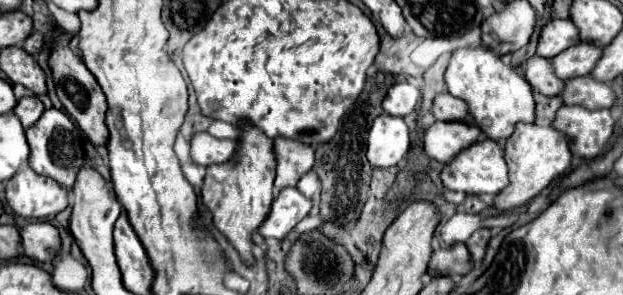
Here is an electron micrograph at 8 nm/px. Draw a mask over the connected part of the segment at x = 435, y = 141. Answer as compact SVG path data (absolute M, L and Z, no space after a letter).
M435 122L425 130L425 152L431 160L449 164L461 150L481 138L477 126L465 122Z

